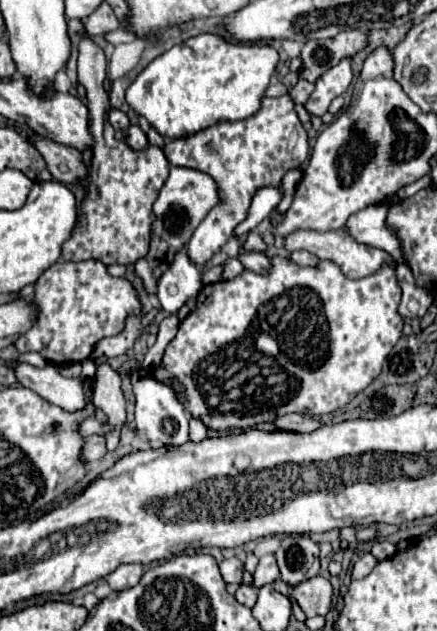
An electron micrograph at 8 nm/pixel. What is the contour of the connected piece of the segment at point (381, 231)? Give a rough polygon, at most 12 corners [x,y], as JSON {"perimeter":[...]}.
{"perimeter":[[389,202],[351,214],[345,232],[401,264],[401,242],[385,214]]}

